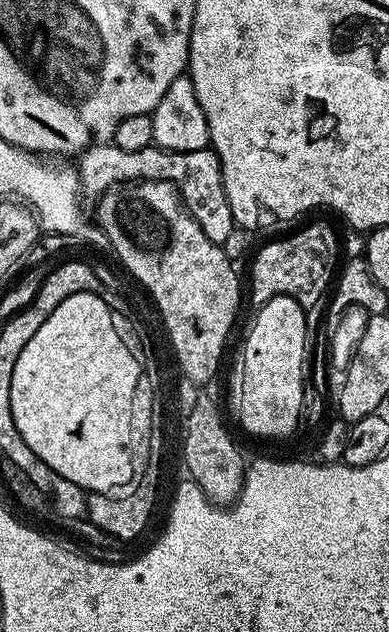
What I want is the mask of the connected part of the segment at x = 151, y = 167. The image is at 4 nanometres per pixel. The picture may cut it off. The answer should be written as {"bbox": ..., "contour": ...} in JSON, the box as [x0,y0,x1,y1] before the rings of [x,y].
{"bbox":[75,142,235,246],"contour":[[[111,142],[96,144],[81,153],[75,164],[75,171],[77,180],[81,183],[82,193],[86,197],[93,196],[92,198],[99,198],[111,188],[138,180],[162,180],[173,184],[185,203],[185,209],[195,222],[199,222],[203,234],[207,234],[211,242],[223,246],[229,235],[235,231],[231,202],[227,202],[227,194],[223,190],[221,163],[213,153],[212,147],[186,152],[168,152],[156,146],[143,150],[119,150],[119,146]]]}

